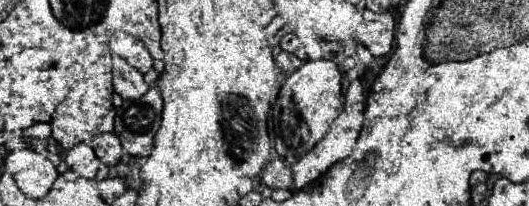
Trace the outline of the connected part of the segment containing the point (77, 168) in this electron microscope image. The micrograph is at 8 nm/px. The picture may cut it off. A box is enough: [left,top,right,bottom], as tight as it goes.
[64,144,100,178]

